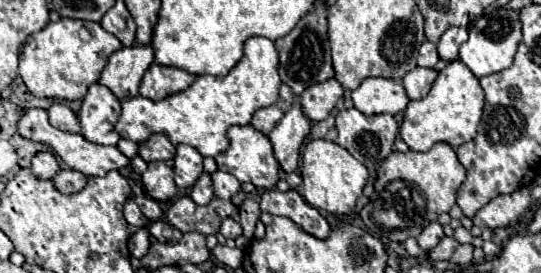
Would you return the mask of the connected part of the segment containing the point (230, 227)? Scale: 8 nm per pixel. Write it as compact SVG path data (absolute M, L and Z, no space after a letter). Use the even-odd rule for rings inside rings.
M228 217L228 219L224 219L222 225L220 225L220 233L222 233L226 239L236 239L236 237L242 235L242 227L240 227L240 223L236 223L232 217Z

